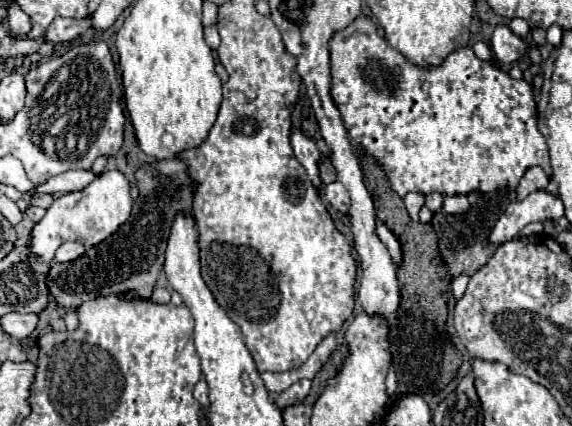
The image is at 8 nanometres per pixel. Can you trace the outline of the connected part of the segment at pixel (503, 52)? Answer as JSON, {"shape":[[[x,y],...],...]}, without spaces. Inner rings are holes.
{"shape":[[[497,26],[491,36],[491,50],[493,50],[497,62],[515,64],[515,62],[519,62],[519,58],[523,58],[527,46],[519,36],[515,36],[509,30],[509,26]]]}

